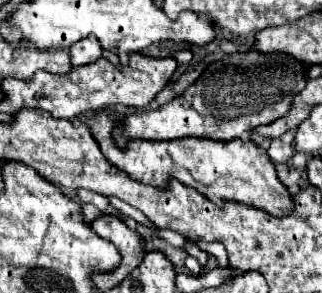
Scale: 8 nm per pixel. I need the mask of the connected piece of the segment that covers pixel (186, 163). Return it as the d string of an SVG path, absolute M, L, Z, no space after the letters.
M101 110L91 116L79 116L79 122L91 128L95 140L101 146L105 158L117 168L125 170L131 178L147 182L159 188L165 188L167 178L177 178L185 186L191 186L211 198L213 202L235 200L269 212L271 216L287 216L293 212L293 196L287 186L279 180L277 170L267 156L267 150L257 146L251 140L209 140L209 138L181 138L171 142L153 142L153 140L129 140L125 152L113 142L113 126L119 124L119 116L111 116L107 110Z

